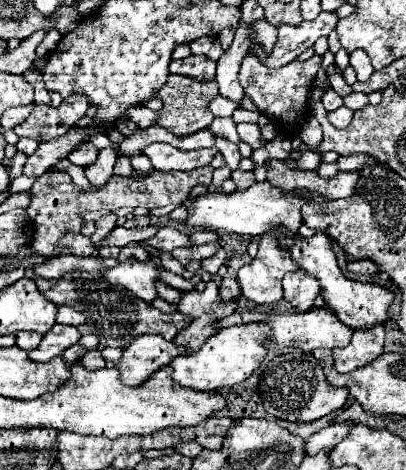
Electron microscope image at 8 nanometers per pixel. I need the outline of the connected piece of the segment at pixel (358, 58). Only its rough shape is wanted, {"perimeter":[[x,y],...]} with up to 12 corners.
{"perimeter":[[365,51],[351,55],[351,67],[359,81],[367,81],[375,71]]}

